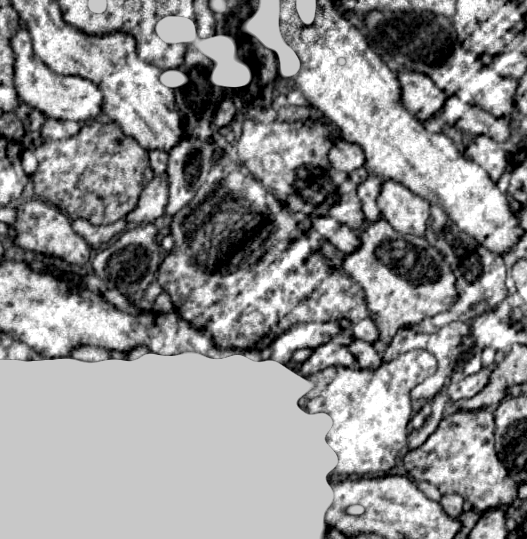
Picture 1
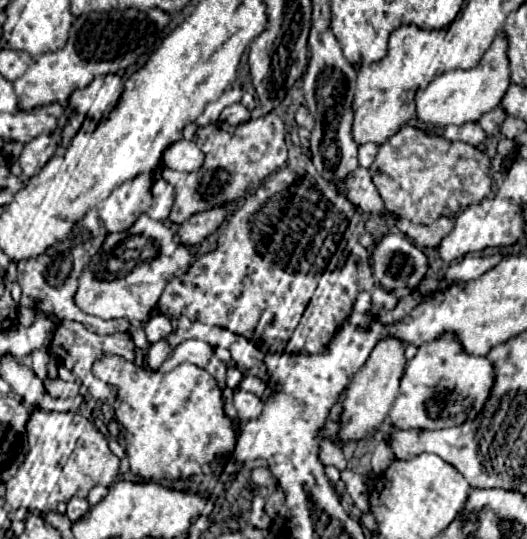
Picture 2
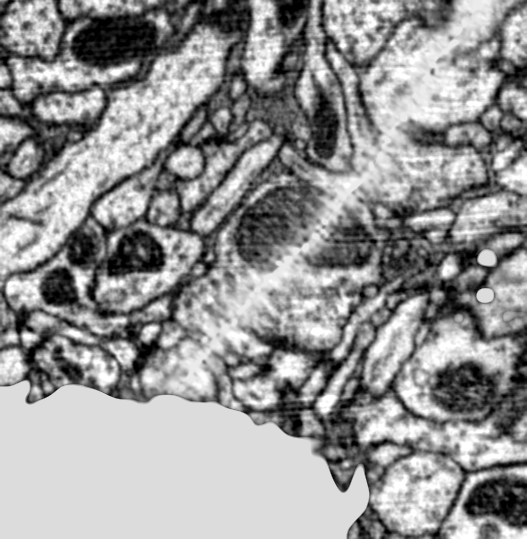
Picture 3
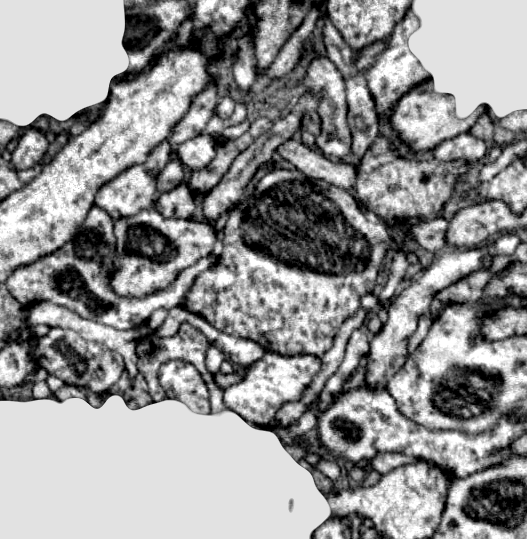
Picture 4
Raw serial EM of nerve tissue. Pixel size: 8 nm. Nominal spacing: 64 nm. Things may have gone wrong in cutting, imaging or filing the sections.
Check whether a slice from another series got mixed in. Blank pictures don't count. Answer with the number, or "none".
none

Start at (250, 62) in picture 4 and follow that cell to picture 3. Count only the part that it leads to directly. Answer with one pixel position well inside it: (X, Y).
(238, 88)

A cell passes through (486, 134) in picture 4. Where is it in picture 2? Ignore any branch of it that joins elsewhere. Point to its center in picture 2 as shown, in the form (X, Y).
(492, 124)

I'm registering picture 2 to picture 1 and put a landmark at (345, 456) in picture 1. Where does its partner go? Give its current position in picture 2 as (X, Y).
(181, 456)

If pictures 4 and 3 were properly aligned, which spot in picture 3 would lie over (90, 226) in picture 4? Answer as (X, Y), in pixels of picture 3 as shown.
(84, 234)

